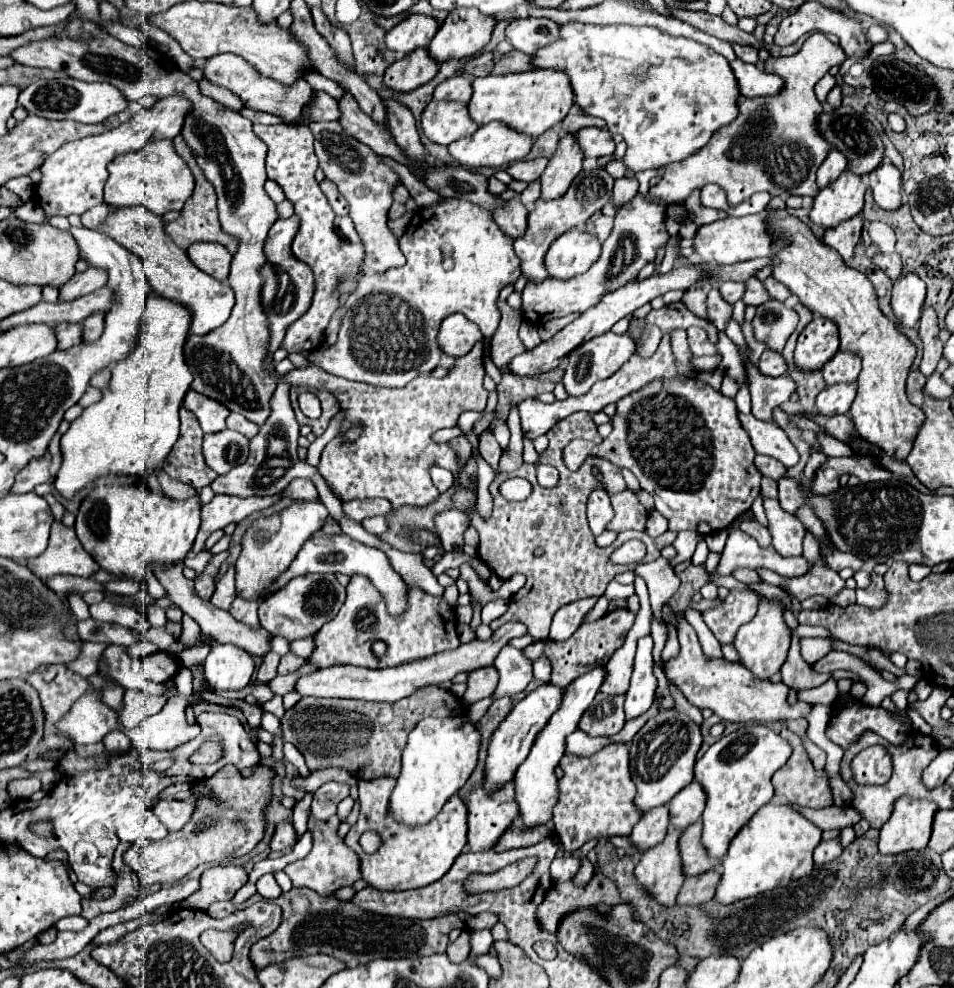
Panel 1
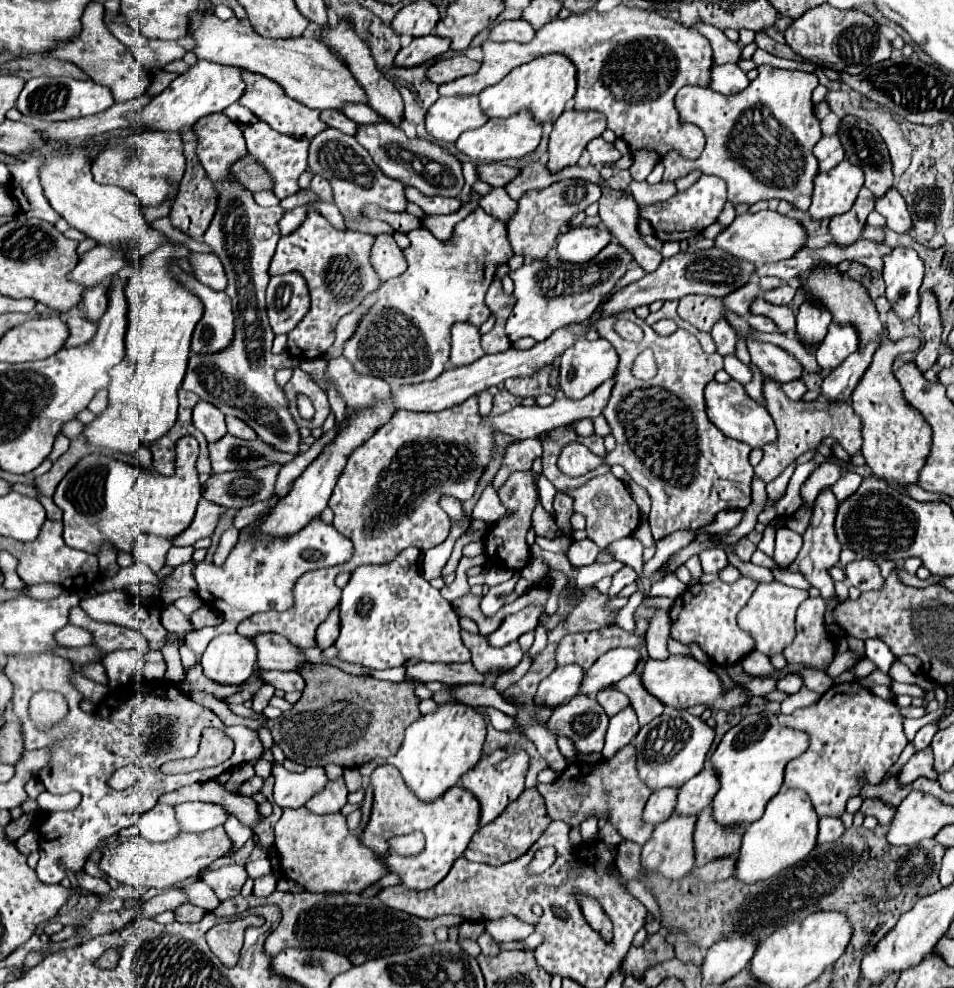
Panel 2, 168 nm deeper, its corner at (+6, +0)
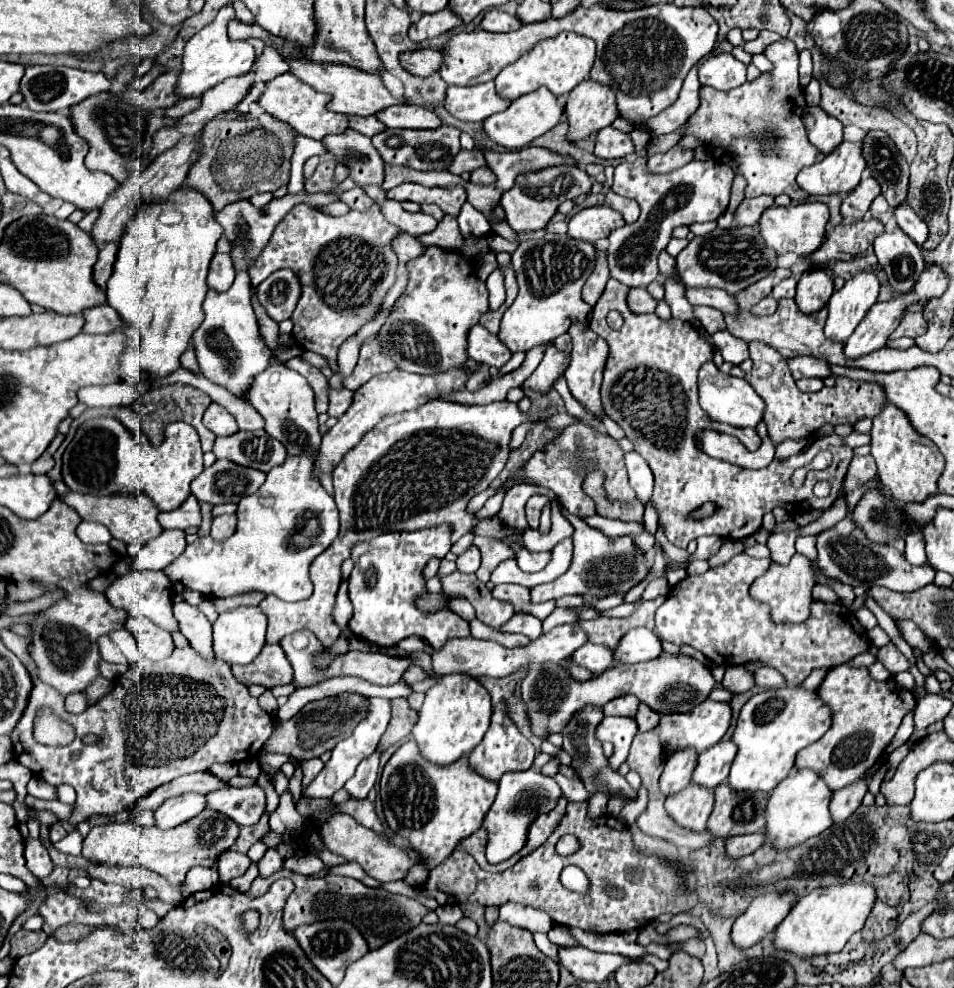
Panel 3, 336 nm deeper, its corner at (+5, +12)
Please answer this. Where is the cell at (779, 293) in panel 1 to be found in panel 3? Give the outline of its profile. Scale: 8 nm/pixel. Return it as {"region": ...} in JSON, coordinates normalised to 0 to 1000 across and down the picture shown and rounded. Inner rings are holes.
{"region":[[[823,281],[819,283],[812,291],[810,291],[810,302],[817,304],[817,302],[831,302],[833,300],[833,289],[835,289],[835,283],[833,281]]]}

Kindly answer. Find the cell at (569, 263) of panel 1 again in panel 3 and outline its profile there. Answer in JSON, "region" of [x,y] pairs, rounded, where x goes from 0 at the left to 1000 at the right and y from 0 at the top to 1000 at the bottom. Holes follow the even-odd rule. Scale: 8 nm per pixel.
{"region":[[[636,206],[613,211],[599,219],[594,237],[603,243],[624,245],[628,241],[636,241],[645,231],[651,231],[655,225],[647,213]]]}

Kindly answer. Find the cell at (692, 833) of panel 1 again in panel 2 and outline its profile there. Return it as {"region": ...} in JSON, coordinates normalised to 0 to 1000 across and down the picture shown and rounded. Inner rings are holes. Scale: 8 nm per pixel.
{"region":[[[738,818],[732,824],[730,840],[727,840],[727,856],[730,856],[730,877],[738,877],[742,870],[767,866],[776,860],[776,850],[782,842],[784,834],[776,834],[776,838],[755,838],[751,830],[746,830],[746,818]]]}

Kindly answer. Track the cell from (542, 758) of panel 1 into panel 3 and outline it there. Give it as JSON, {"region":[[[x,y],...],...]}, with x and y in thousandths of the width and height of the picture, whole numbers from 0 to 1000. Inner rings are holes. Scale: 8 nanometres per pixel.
{"region":[[[668,636],[659,638],[649,652],[643,656],[643,672],[668,672],[668,670],[678,670],[684,668],[693,662],[693,650],[687,644],[687,640],[678,636]]]}

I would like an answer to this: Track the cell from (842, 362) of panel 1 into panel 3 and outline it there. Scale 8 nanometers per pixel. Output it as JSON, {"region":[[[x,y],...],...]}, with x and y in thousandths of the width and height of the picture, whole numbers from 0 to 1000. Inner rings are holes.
{"region":[[[903,275],[888,283],[869,304],[865,340],[873,346],[886,346],[919,306],[919,296],[921,283],[915,275]]]}

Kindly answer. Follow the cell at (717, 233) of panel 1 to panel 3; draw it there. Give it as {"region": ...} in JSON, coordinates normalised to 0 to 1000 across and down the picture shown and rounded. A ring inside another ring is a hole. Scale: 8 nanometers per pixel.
{"region":[[[840,204],[833,209],[804,209],[794,225],[798,241],[802,241],[802,247],[810,251],[814,257],[831,255],[838,259],[846,259],[848,255],[854,255],[856,249],[865,241],[865,227],[869,223],[869,213],[863,204]]]}

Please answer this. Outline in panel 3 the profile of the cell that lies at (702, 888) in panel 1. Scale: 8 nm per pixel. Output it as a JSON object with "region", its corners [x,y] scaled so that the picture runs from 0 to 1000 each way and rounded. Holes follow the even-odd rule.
{"region":[[[794,842],[794,844],[783,844],[783,846],[768,846],[768,848],[762,848],[760,850],[760,864],[764,868],[779,868],[787,862],[791,862],[798,854],[800,854],[800,844]]]}

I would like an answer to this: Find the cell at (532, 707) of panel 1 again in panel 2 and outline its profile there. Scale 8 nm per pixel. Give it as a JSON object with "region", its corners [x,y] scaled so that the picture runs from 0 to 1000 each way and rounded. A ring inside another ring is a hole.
{"region":[[[606,672],[583,674],[583,678],[566,690],[562,709],[574,717],[589,715],[608,700],[610,686],[612,686],[612,676],[606,676]]]}

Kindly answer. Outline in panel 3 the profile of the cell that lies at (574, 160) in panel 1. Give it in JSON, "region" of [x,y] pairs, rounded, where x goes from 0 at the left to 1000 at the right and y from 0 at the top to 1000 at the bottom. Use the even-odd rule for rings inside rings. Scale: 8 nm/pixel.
{"region":[[[611,81],[601,89],[592,103],[592,119],[596,123],[594,142],[605,144],[622,134],[638,128],[649,117],[640,89]]]}

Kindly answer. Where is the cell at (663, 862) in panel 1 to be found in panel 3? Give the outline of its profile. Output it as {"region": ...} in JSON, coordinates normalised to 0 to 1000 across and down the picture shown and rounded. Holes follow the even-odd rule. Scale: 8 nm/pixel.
{"region":[[[724,791],[718,800],[697,810],[697,820],[714,838],[737,842],[743,822],[747,820],[747,800],[733,798]]]}

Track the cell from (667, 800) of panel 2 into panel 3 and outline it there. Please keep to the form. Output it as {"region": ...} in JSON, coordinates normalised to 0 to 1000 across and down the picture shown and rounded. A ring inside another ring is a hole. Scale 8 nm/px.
{"region":[[[705,761],[705,765],[701,765],[697,779],[691,787],[693,802],[697,806],[705,806],[705,804],[714,802],[718,796],[722,796],[729,773],[731,773],[729,761]]]}

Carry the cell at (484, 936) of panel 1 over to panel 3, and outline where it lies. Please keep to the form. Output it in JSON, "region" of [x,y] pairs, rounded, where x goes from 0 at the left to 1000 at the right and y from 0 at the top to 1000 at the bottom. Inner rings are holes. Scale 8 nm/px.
{"region":[[[583,936],[573,944],[575,951],[585,959],[603,959],[608,955],[595,944],[593,938]]]}

